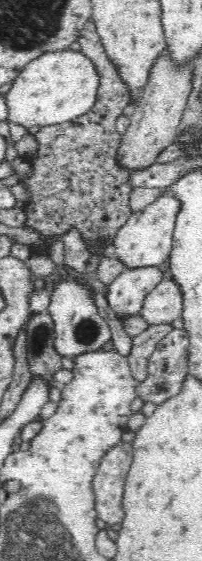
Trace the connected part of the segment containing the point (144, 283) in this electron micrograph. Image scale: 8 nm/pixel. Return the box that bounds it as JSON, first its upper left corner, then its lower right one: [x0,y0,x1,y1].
[106,267,162,320]

